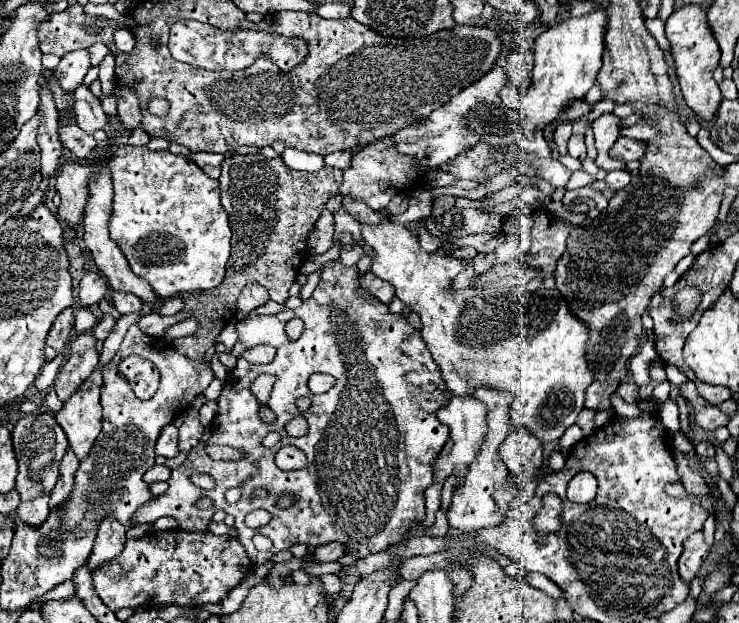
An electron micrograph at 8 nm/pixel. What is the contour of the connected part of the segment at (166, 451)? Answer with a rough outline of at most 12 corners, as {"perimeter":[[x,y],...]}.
{"perimeter":[[166,425],[156,441],[156,455],[176,457],[178,429]]}

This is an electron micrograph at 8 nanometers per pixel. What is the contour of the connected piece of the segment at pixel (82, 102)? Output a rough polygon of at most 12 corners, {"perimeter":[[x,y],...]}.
{"perimeter":[[88,85],[74,89],[74,113],[86,133],[104,129],[108,117]]}

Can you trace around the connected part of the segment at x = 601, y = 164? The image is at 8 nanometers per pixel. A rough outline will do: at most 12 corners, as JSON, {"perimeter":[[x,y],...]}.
{"perimeter":[[606,113],[594,121],[600,171],[624,169],[608,157],[620,137],[620,117]]}

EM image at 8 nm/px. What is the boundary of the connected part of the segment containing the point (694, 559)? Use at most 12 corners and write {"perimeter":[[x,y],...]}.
{"perimeter":[[702,535],[684,543],[678,559],[680,577],[686,583],[698,575],[710,547]]}

